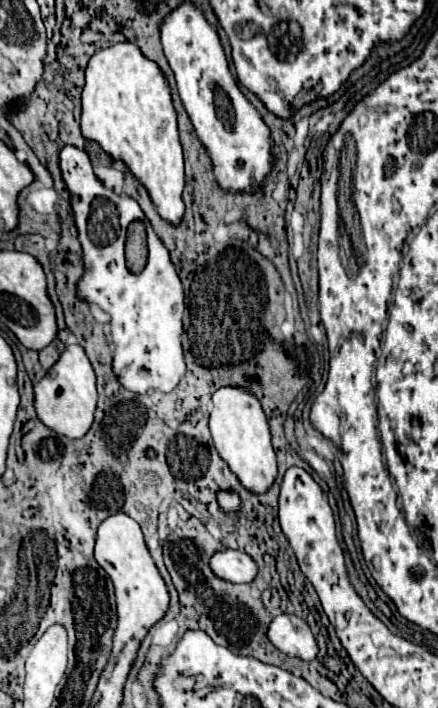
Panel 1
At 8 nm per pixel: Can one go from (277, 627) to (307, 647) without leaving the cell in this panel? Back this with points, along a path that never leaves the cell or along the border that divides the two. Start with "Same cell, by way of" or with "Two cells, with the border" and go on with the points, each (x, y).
Same cell, by way of (292, 637)

